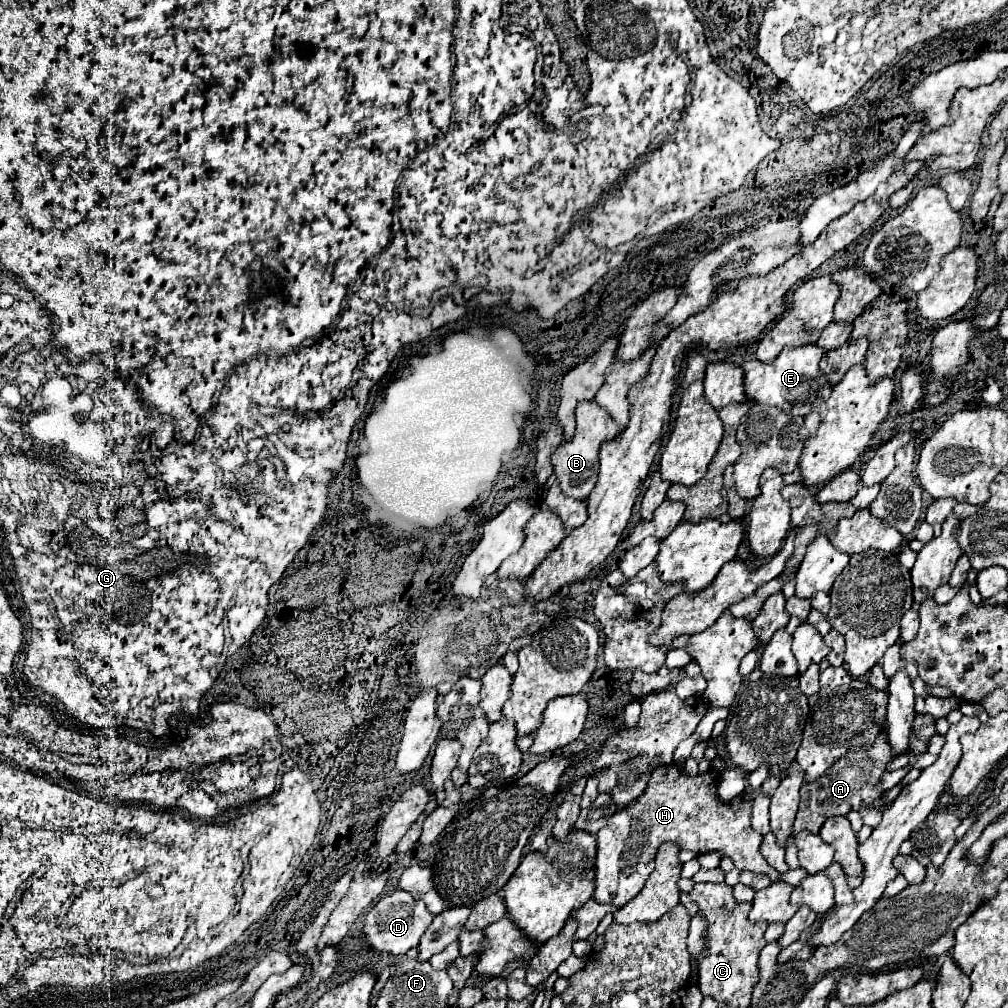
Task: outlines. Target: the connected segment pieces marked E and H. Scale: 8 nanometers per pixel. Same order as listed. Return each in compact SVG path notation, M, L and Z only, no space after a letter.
M815 343L811 345L787 345L773 363L747 361L743 363L745 371L745 391L751 401L777 405L789 415L807 415L813 405L831 395L831 385L819 369L819 361L827 351Z
M675 763L655 767L647 783L647 791L643 791L635 805L627 805L625 809L613 813L607 825L597 833L597 889L593 899L615 907L623 907L631 901L655 869L657 849L667 841L681 843L681 849L695 853L721 851L733 859L739 871L747 869L753 873L765 873L771 881L779 881L779 873L771 869L759 853L761 835L751 827L753 789L747 789L743 801L733 807L731 803L719 799L717 779L719 775L715 771L689 777Z

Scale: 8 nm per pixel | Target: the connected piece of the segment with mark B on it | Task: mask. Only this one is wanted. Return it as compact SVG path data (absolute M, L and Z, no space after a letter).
M581 401L577 405L577 429L571 441L563 441L553 453L553 469L561 483L563 493L575 499L585 499L597 483L599 473L599 447L603 441L613 439L619 433L619 425L597 401Z

